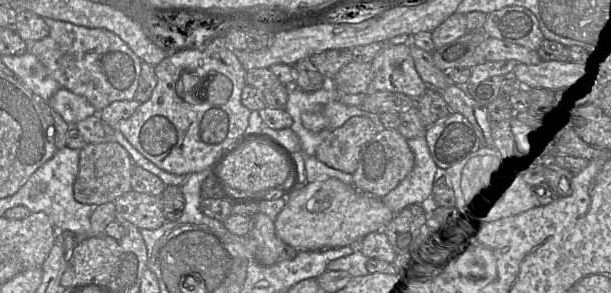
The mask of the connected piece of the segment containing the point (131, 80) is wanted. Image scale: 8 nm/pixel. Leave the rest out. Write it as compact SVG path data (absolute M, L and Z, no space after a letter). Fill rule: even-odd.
M51 18L43 19L49 27L49 34L39 41L28 43L28 52L40 60L48 75L56 80L61 88L86 98L97 114L114 101L135 98L142 61L118 35L102 28L87 28Z

